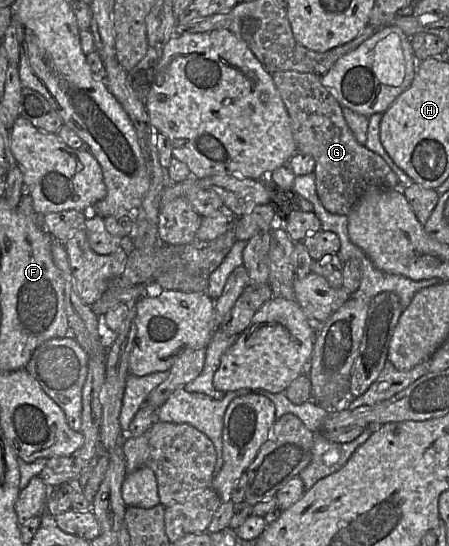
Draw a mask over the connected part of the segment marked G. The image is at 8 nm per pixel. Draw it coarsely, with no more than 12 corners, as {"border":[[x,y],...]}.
{"border":[[272,74],[324,208],[401,189],[320,76]]}

